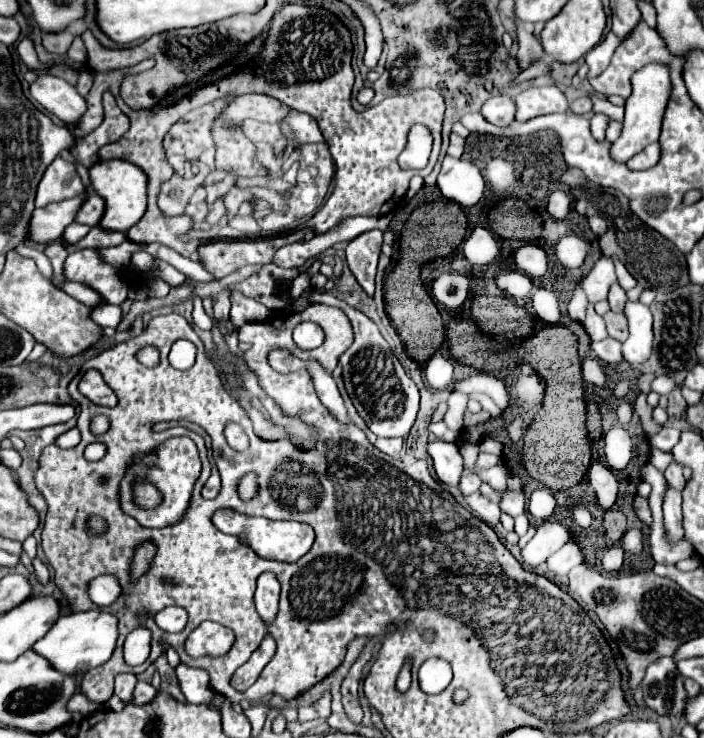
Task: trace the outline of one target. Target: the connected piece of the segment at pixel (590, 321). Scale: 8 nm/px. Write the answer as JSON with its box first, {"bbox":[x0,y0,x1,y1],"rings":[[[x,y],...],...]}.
{"bbox":[583,306,607,340],"rings":[[[587,306],[586,310],[586,318],[583,326],[585,326],[585,330],[587,330],[587,334],[591,336],[591,340],[603,340],[605,336],[607,336],[607,328],[605,328],[605,320],[597,314],[594,310],[594,306]]]}

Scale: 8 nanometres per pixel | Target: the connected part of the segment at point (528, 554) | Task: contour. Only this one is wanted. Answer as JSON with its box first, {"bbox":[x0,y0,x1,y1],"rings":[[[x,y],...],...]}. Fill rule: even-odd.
{"bbox":[523,520,571,568],"rings":[[[547,520],[537,528],[537,534],[523,548],[523,562],[529,568],[537,568],[567,542],[571,542],[571,532],[563,524]]]}

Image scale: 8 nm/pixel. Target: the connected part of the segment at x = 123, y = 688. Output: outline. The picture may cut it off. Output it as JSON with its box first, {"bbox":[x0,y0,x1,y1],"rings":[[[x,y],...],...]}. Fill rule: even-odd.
{"bbox":[115,674,137,702],"rings":[[[119,674],[119,676],[115,678],[115,694],[117,694],[123,702],[127,702],[127,700],[131,698],[131,694],[133,694],[135,684],[137,684],[135,674]]]}

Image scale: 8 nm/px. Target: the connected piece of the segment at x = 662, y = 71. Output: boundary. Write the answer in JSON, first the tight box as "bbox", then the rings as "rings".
{"bbox":[611,62,671,162],"rings":[[[651,62],[643,66],[639,72],[631,76],[631,96],[625,104],[625,120],[623,120],[623,132],[617,142],[611,146],[611,154],[619,162],[627,162],[633,154],[641,152],[647,144],[659,140],[661,132],[661,120],[665,114],[665,106],[669,102],[671,94],[671,78],[669,78],[669,66],[663,62]]]}

